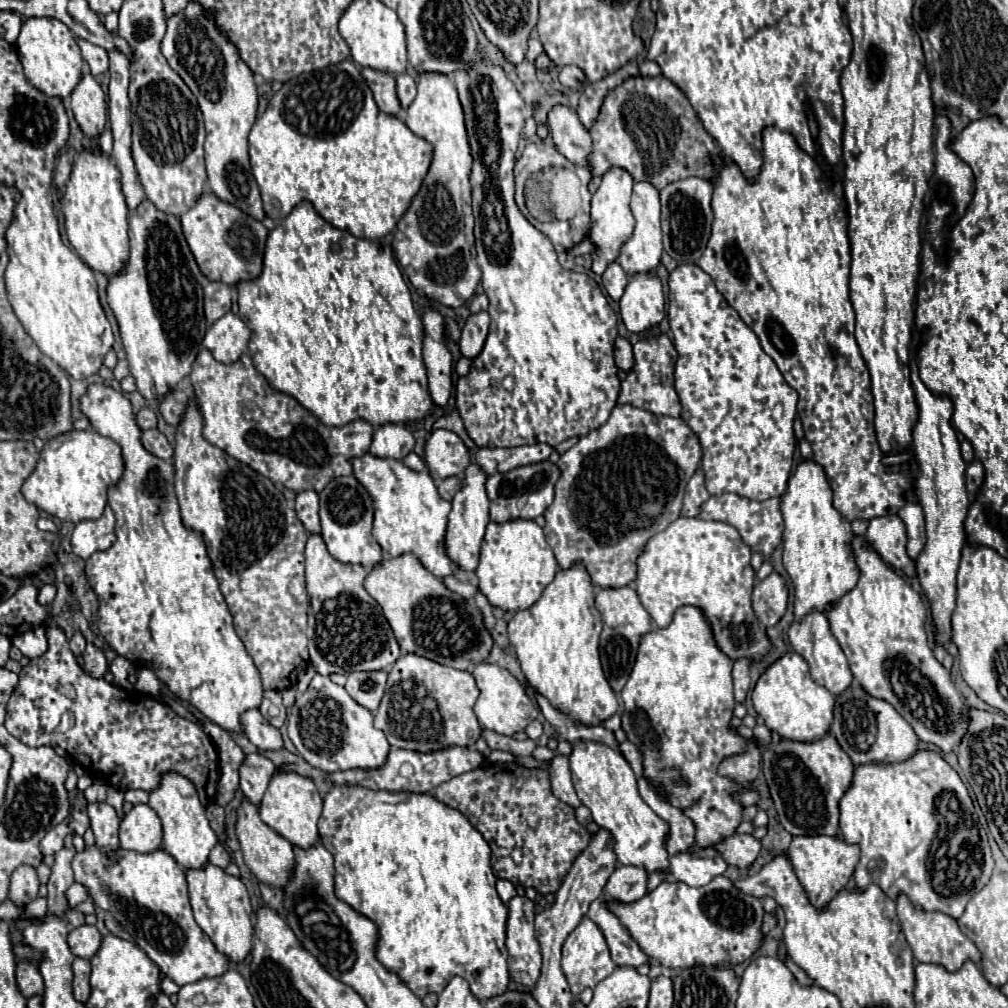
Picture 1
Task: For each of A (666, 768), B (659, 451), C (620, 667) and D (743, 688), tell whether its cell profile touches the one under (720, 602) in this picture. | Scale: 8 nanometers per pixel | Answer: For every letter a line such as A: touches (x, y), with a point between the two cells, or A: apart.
A: touches (706, 622)
B: touches (646, 545)
C: touches (643, 606)
D: touches (741, 658)

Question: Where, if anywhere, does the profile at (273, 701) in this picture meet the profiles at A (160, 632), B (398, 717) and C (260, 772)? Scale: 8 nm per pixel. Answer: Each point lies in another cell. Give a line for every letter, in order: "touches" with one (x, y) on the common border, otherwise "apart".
A: touches (261, 700)
B: apart
C: apart

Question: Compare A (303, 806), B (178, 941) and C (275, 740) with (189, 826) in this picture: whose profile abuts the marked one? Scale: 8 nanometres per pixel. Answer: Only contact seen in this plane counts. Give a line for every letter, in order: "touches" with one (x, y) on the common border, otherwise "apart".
A: apart
B: touches (174, 859)
C: apart

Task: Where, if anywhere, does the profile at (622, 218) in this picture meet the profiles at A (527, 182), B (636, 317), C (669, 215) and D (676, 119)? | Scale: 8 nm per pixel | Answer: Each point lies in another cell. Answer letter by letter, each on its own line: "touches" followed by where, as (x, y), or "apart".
A: touches (589, 215)
B: apart
C: apart
D: touches (620, 168)

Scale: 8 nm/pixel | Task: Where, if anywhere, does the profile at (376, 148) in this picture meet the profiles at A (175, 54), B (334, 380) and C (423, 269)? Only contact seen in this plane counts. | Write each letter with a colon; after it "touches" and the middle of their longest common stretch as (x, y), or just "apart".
A: touches (251, 170)
B: touches (328, 222)
C: touches (426, 173)

